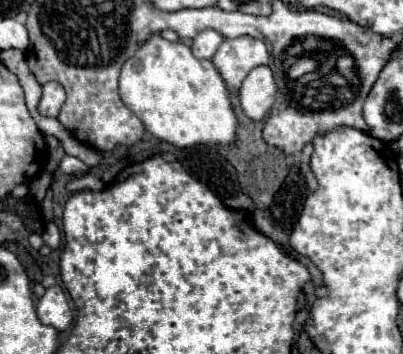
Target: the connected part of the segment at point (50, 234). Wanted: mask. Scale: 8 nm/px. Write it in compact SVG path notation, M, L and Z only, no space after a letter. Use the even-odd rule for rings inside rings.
M49 222L45 232L43 232L43 242L51 248L51 250L57 250L59 244L61 244L61 234L59 234L59 228L55 226L55 222Z

